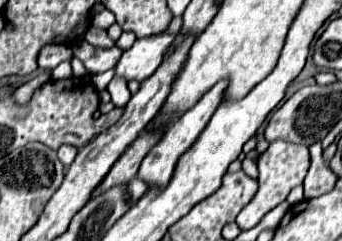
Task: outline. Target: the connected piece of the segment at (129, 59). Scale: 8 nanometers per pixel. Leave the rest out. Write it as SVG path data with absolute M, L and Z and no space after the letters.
M156 34L150 38L140 38L130 50L122 52L122 58L114 66L116 76L124 80L146 80L162 62L162 54L168 44L174 40L174 34Z

